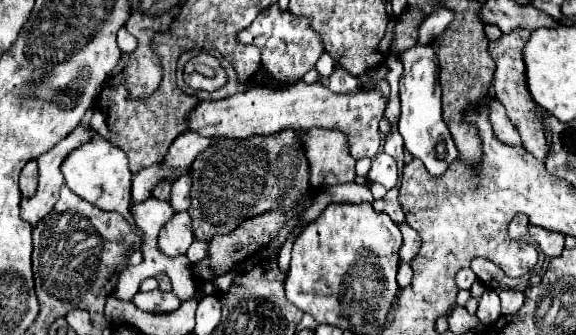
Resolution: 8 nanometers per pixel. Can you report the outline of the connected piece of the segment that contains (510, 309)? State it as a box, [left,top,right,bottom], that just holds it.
[498,290,525,315]

